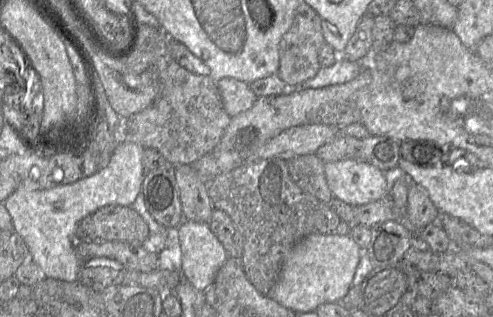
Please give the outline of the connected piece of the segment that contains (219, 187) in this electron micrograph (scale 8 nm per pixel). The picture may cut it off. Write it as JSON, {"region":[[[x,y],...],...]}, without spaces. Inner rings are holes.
{"region":[[[269,158],[255,163],[246,163],[205,182],[214,209],[225,211],[240,231],[244,240],[241,257],[244,272],[252,285],[265,296],[268,296],[276,285],[286,256],[300,240],[310,234],[350,234],[350,224],[342,220],[329,204],[303,191],[292,180],[287,160],[282,158]]]}

